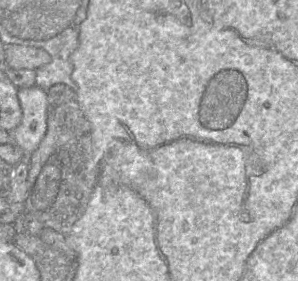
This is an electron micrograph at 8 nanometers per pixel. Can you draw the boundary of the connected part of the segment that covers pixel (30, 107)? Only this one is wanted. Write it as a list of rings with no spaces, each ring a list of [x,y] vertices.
[[[34,85],[17,91],[22,110],[20,124],[9,131],[25,156],[29,156],[39,146],[47,129],[47,91]]]

